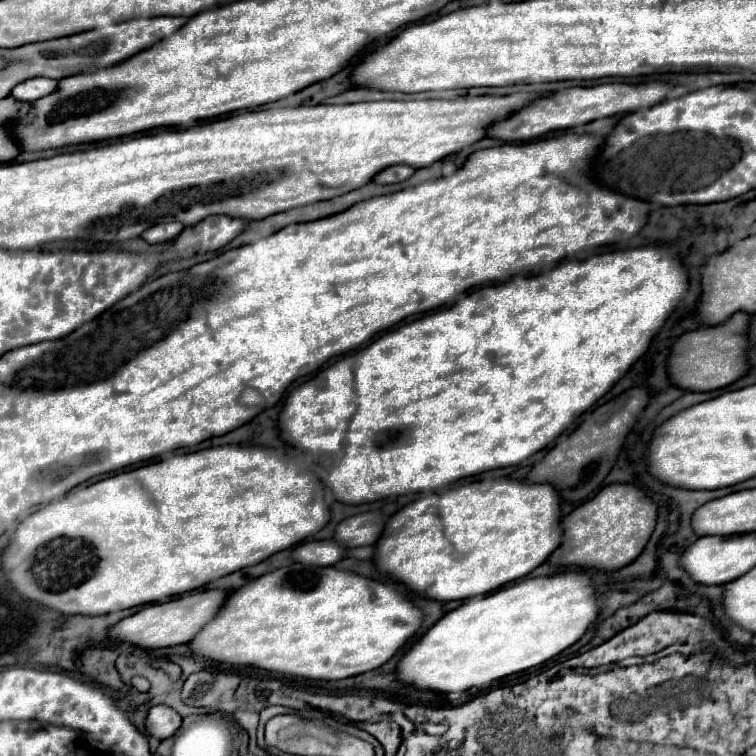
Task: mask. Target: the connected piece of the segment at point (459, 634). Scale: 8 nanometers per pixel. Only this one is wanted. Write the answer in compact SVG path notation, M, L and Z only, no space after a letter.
M567 571L567 573L557 573L557 575L551 575L551 577L535 577L535 579L523 579L519 581L517 585L511 585L511 587L503 587L495 593L489 593L481 599L471 599L467 603L463 603L461 607L449 611L447 615L443 615L417 643L411 645L411 649L403 655L403 659L399 661L397 665L397 677L401 683L407 683L407 685L413 685L415 689L427 689L427 691L439 691L439 693L463 693L471 687L479 687L479 685L485 685L485 683L491 683L495 679L501 679L501 677L507 677L507 675L513 675L513 673L519 673L519 671L525 671L525 669L531 669L535 665L541 665L543 661L559 655L563 649L567 649L569 645L573 645L575 641L581 639L581 635L589 629L589 625L597 619L597 613L599 613L599 595L595 593L595 589L591 589L591 579L585 571Z

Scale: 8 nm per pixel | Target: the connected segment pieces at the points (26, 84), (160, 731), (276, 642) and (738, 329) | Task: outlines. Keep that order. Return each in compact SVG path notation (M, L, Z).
M33 77L33 79L21 81L19 85L15 85L13 91L11 91L11 97L15 97L17 101L23 101L23 103L31 103L35 99L45 97L47 93L53 93L55 87L57 87L57 81L55 79Z
M155 705L149 709L147 719L145 719L147 735L163 741L167 737L173 737L179 727L181 727L181 717L173 709L165 705Z
M293 563L233 589L217 615L189 641L189 647L193 655L217 663L259 667L313 681L339 681L381 667L421 627L421 621L423 613L389 585L379 581L369 585L369 579L335 567Z
M735 313L733 319L713 325L699 327L695 331L683 333L671 347L667 359L667 375L671 383L683 391L715 391L731 385L747 371L745 361L745 329L749 315Z

